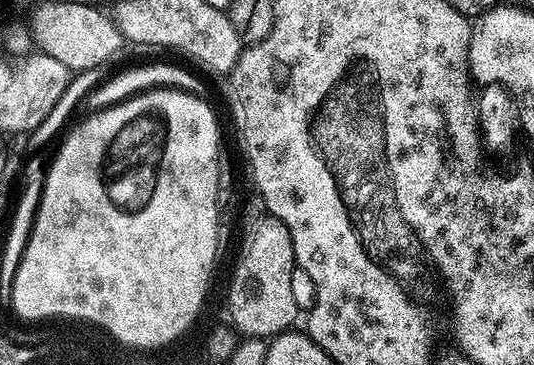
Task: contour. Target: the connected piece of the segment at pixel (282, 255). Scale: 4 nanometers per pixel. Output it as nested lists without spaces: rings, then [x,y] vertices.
[[[262,219],[248,228],[247,245],[229,302],[229,319],[240,336],[270,340],[296,326],[295,318],[301,315],[293,297],[292,282],[296,270],[293,247],[288,243],[287,232],[279,223]]]

